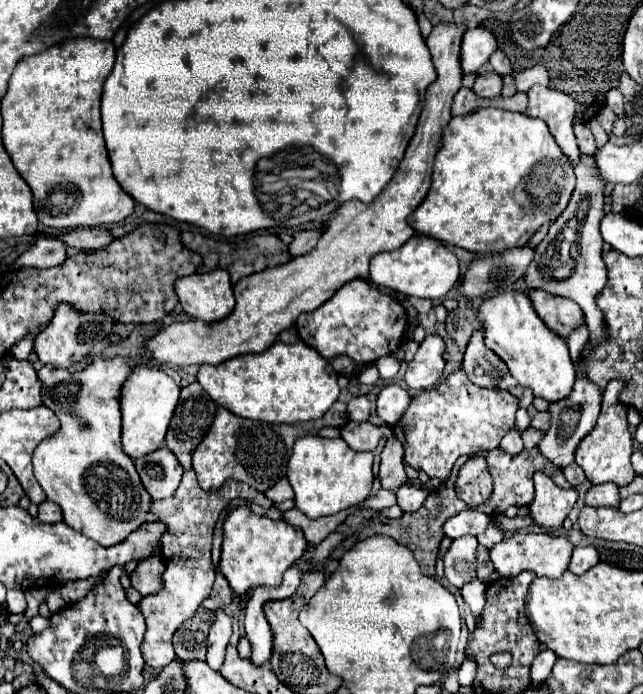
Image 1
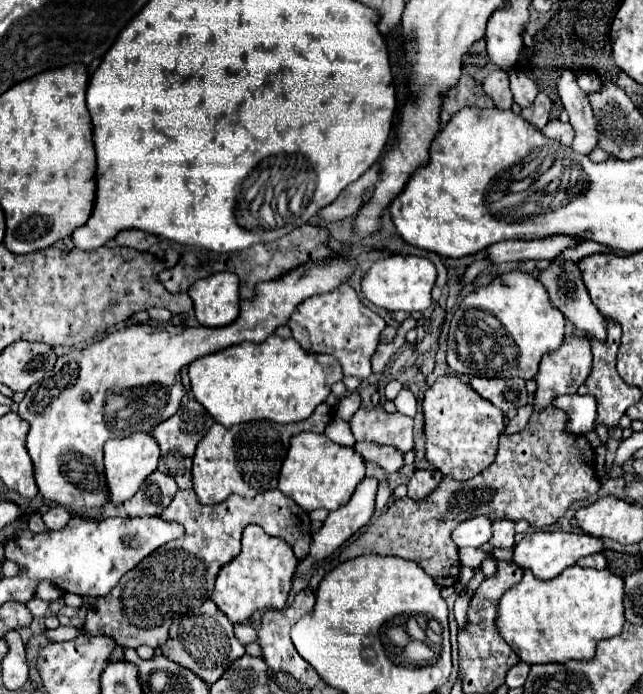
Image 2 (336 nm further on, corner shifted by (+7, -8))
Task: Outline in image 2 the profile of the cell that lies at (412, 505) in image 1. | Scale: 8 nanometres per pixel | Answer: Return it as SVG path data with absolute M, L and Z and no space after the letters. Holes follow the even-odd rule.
M417 470L411 478L409 486L409 498L413 500L423 500L425 496L429 496L429 492L433 492L433 488L439 484L439 480L443 478L443 474L439 470Z

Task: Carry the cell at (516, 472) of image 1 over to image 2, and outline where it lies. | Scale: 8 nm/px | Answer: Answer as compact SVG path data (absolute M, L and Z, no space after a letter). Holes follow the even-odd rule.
M559 408L533 412L529 424L521 432L501 436L497 458L489 468L463 482L443 476L439 486L423 500L395 500L341 552L343 560L367 552L401 556L417 562L439 586L453 586L459 580L461 562L451 532L459 522L475 516L489 516L491 520L527 520L533 530L547 530L565 514L571 502L589 498L601 488L595 470L595 450L583 434L565 430L567 420L567 412Z

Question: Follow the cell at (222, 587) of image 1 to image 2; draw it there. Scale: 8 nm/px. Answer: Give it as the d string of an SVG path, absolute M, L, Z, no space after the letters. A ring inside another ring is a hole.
M249 622L235 626L235 636L237 636L237 640L239 640L243 646L247 646L249 642L255 642L255 640L257 640L257 632L251 628Z

